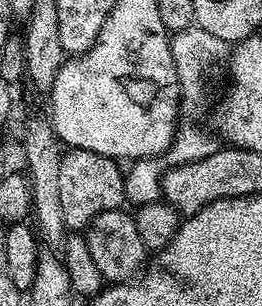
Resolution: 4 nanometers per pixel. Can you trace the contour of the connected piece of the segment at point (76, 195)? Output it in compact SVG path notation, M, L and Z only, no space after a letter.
M71 149L61 159L61 215L68 230L83 231L101 211L118 209L124 204L124 170L113 157L97 155L97 151Z

